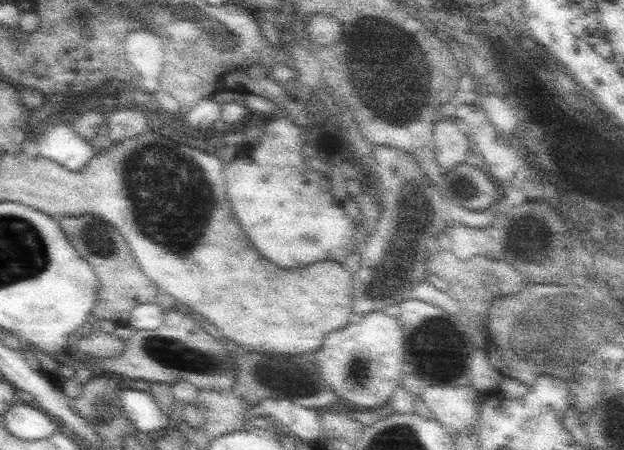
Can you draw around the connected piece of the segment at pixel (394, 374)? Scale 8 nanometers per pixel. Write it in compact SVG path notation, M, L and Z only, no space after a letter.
M376 310L362 316L358 322L326 336L324 344L316 352L316 366L320 378L340 398L342 404L354 408L374 408L390 400L390 394L402 384L404 368L404 332L394 316L386 310Z

